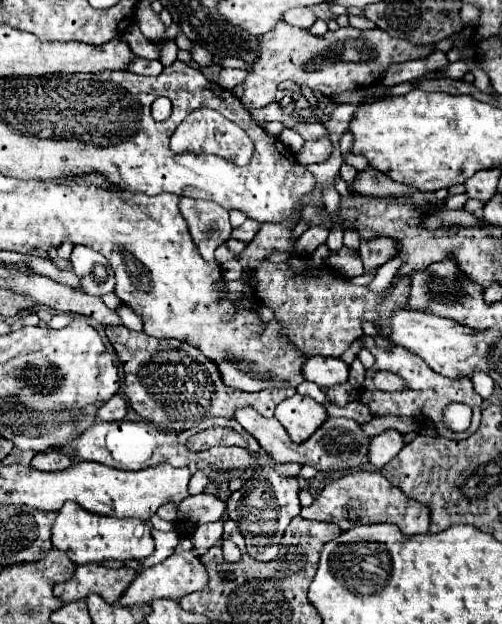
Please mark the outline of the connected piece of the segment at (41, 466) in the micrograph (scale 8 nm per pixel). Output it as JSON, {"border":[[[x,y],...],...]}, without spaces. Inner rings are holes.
{"border":[[[61,451],[37,453],[31,461],[31,467],[39,469],[39,471],[61,471],[61,469],[67,469],[71,465],[73,465],[73,461],[67,455],[63,455]]]}

